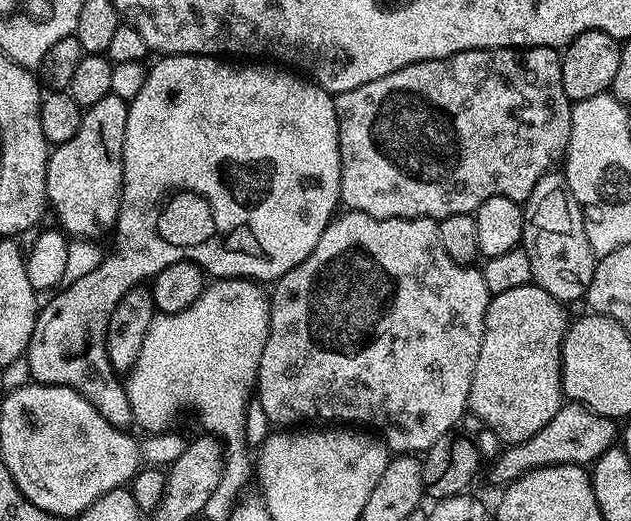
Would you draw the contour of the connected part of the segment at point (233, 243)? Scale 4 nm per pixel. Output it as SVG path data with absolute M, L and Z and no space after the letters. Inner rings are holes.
M177 53L164 55L160 62L148 70L146 84L134 100L128 102L126 115L126 139L124 140L124 190L120 200L120 210L116 216L114 234L116 246L112 254L105 256L90 275L82 275L82 279L69 281L48 302L43 302L34 323L34 335L30 335L26 362L32 372L31 380L44 385L65 385L73 388L87 399L102 417L114 427L127 430L133 424L132 405L128 402L128 390L116 379L117 372L108 359L108 324L110 315L114 315L114 307L131 289L143 286L149 279L157 277L170 263L193 261L204 270L205 274L216 279L238 277L251 279L257 283L275 282L277 277L286 275L298 263L314 251L314 243L322 239L322 231L331 223L337 212L336 205L340 199L340 132L336 122L336 103L333 94L317 85L315 80L305 79L295 72L283 73L283 68L263 69L260 63L244 63L248 65L231 65L231 60L221 59L216 55L197 55L195 53Z

